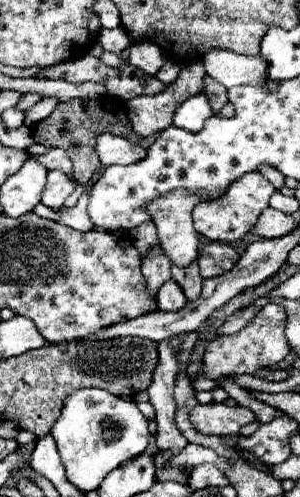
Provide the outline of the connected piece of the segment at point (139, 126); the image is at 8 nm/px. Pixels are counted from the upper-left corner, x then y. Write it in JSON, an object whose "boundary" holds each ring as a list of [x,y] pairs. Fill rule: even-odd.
{"boundary":[[[193,60],[189,64],[185,64],[177,76],[177,80],[173,84],[169,84],[163,92],[159,94],[153,94],[153,96],[137,96],[133,100],[127,102],[129,106],[129,120],[133,124],[133,130],[139,134],[139,136],[151,136],[159,130],[165,130],[167,126],[171,126],[171,118],[173,118],[173,112],[175,108],[185,102],[187,98],[195,96],[197,92],[201,92],[203,88],[203,80],[205,80],[205,66],[201,60]]]}

